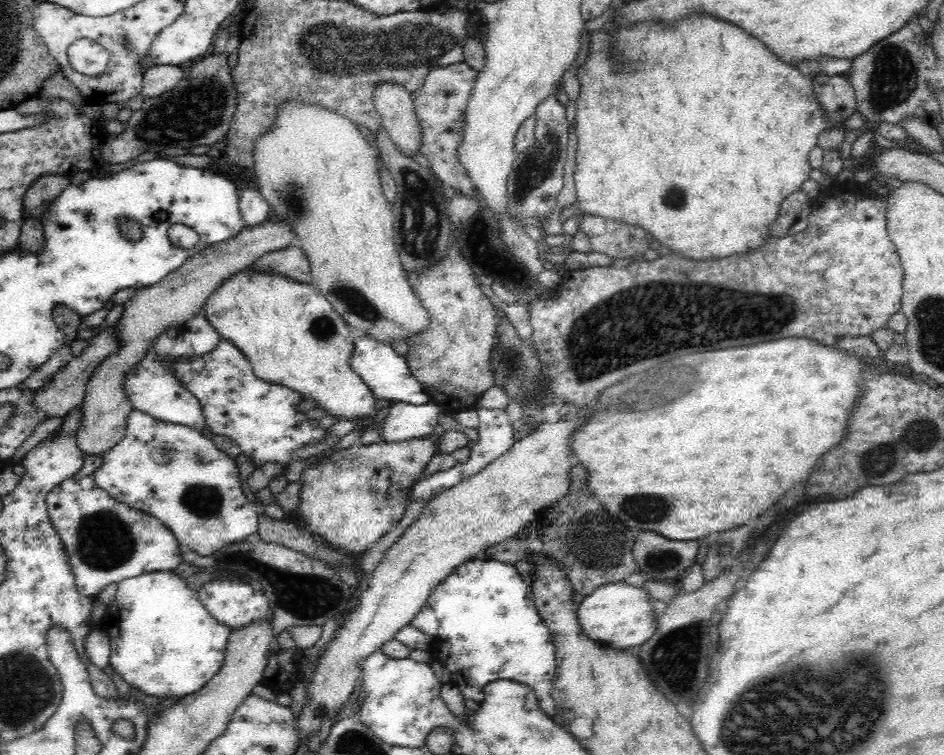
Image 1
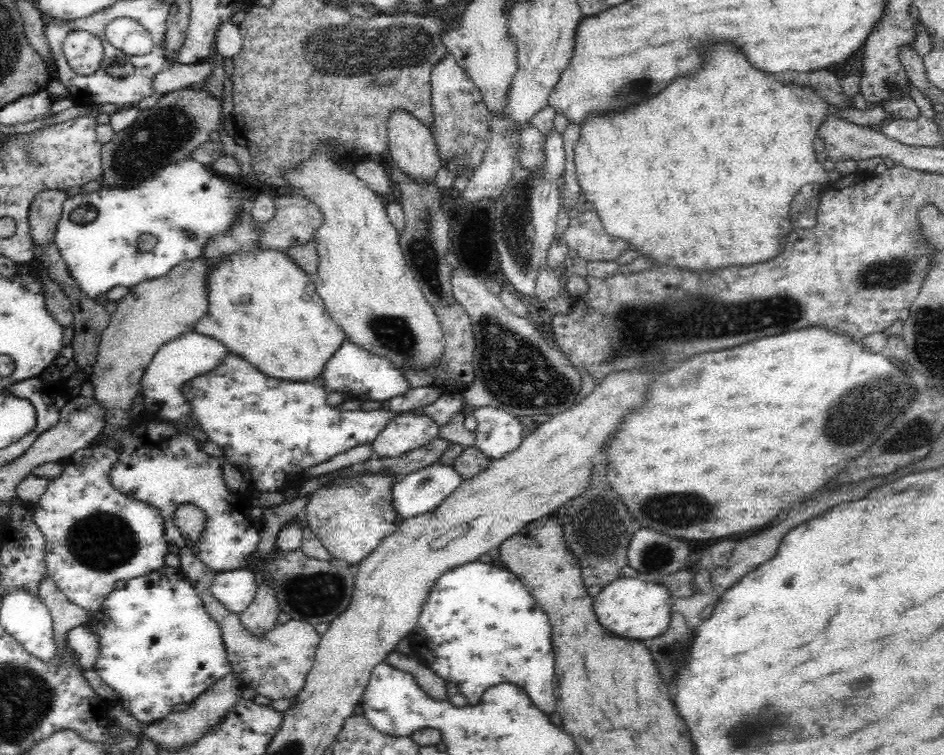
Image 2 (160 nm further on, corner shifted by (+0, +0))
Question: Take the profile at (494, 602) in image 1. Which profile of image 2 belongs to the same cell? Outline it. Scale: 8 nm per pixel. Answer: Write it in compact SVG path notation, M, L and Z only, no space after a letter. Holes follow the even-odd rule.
M467 562L436 578L422 602L416 626L409 635L409 649L446 682L458 687L467 704L476 706L481 697L500 683L512 683L524 689L535 707L546 714L556 710L554 698L554 656L550 642L548 616L536 606L535 598L524 588L520 579L498 564Z

